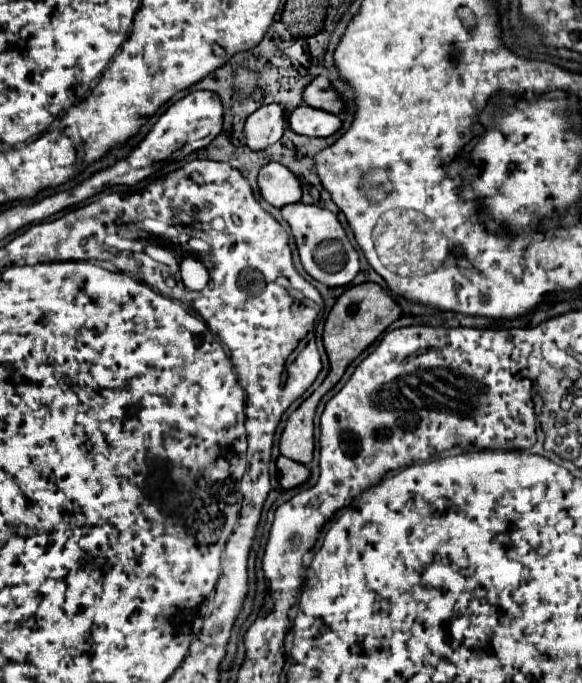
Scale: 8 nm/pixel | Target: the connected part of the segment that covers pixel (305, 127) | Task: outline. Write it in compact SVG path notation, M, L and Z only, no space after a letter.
M299 106L289 116L289 126L303 136L331 136L341 128L341 118L311 106Z

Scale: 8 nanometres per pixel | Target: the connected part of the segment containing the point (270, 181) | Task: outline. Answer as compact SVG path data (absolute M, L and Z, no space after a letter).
M271 162L261 168L259 188L261 188L261 196L277 208L301 200L301 184L297 176L279 162Z

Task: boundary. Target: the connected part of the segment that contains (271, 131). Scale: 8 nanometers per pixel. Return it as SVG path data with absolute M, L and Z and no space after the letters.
M265 104L247 118L245 134L247 146L251 150L261 150L263 146L275 144L287 126L285 108L281 104Z

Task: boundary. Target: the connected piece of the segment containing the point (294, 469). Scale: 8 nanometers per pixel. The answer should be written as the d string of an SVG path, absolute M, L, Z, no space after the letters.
M279 456L277 468L279 468L279 472L281 472L279 484L281 484L281 488L285 488L285 490L295 488L295 486L307 482L309 476L311 476L311 472L309 472L307 466L303 466L303 464L299 464L299 462L293 462L293 460L285 458L285 456Z

